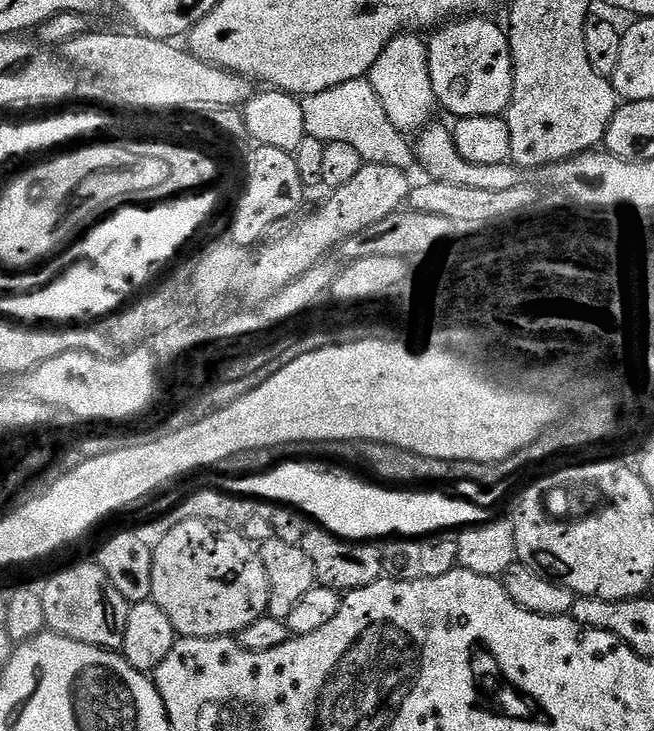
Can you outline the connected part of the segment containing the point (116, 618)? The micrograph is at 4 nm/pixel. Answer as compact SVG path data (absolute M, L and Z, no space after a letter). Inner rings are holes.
M89 562L62 569L45 582L40 596L45 607L45 622L51 631L99 648L123 649L130 605L122 594L118 594L114 582L106 578L106 570L102 570L99 564Z

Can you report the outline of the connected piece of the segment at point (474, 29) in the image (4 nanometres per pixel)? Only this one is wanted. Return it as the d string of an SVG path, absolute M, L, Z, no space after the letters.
M480 14L467 18L456 18L437 27L427 37L428 65L430 82L434 86L437 105L452 115L452 118L465 116L504 116L512 97L512 51L508 45L508 33L494 21Z

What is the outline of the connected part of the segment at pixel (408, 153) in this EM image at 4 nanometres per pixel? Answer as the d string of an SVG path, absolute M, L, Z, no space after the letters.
M367 79L351 80L337 88L305 96L300 100L300 105L302 118L306 118L308 135L323 140L325 144L346 142L354 146L366 164L381 164L405 170L413 167L414 148L409 137L399 132L390 118L386 118L386 110L382 110L382 102L378 94L374 94L374 86Z

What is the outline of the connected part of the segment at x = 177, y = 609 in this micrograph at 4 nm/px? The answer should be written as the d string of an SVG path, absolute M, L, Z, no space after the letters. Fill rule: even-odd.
M177 520L176 525L152 549L152 598L162 614L170 618L177 637L235 637L250 622L268 610L268 579L260 549L244 537L243 531L216 524L213 520Z

